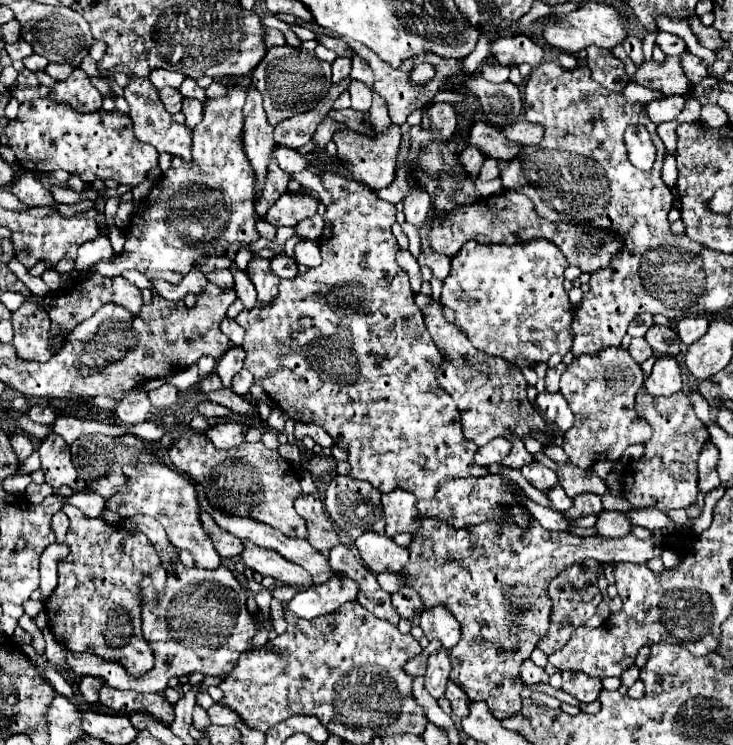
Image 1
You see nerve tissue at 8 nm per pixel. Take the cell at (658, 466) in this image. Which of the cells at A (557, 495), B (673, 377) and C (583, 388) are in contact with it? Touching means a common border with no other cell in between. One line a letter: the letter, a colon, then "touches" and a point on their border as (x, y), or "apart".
A: apart
B: touches (660, 395)
C: touches (642, 417)

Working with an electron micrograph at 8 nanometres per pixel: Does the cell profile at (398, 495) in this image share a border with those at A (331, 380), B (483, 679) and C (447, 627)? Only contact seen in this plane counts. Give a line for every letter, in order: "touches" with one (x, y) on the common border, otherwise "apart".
A: touches (402, 489)
B: touches (415, 524)
C: apart

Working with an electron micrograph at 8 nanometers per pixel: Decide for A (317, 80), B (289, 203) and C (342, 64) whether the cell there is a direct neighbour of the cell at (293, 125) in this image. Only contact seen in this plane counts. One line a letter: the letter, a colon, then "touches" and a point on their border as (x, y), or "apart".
A: touches (305, 111)
B: apart
C: touches (341, 80)

